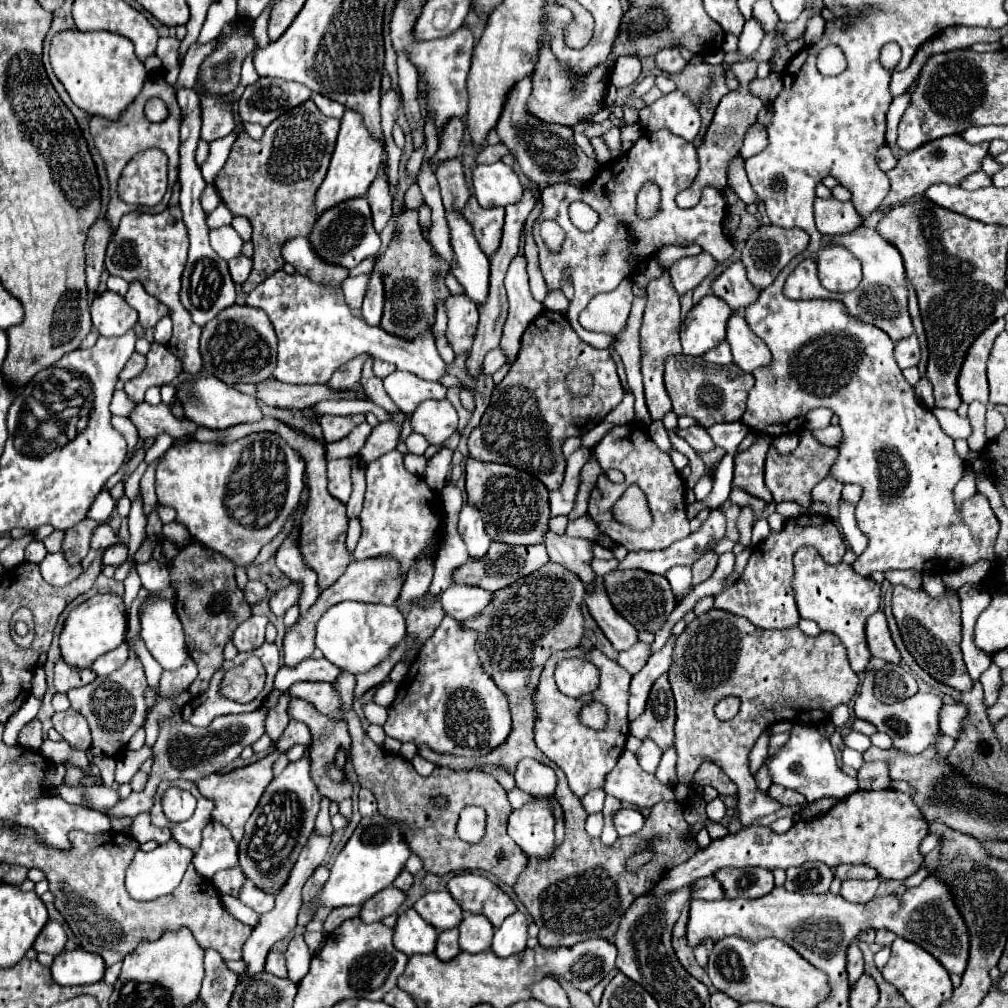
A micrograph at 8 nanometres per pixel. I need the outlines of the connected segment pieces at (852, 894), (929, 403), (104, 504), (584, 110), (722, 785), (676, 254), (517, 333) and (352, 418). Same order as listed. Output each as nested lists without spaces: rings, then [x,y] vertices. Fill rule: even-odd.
[[[862,879],[844,881],[840,895],[844,899],[848,899],[850,903],[868,903],[874,897],[878,885],[880,885],[878,879],[872,879],[872,881],[862,881]]]
[[[922,377],[920,379],[920,383],[914,387],[914,391],[916,391],[916,397],[918,397],[918,401],[926,407],[926,409],[934,409],[934,397],[932,397],[932,383],[926,379],[926,377]]]
[[[102,491],[102,493],[94,499],[94,503],[90,505],[90,509],[88,509],[88,513],[86,513],[86,519],[94,519],[94,521],[104,523],[104,521],[110,517],[112,509],[114,509],[114,499],[110,497],[110,491]]]
[[[549,44],[544,45],[539,53],[532,79],[532,93],[528,97],[528,111],[536,115],[542,121],[548,123],[560,123],[570,125],[578,123],[582,117],[598,113],[604,107],[604,91],[609,81],[609,69],[611,65],[601,64],[594,67],[585,78],[585,86],[581,93],[572,93],[572,76],[566,72],[567,65],[562,65],[550,49]],[[606,79],[606,80],[605,80]],[[606,84],[606,85],[605,85]],[[550,85],[550,87],[548,87]]]
[[[704,761],[700,767],[698,767],[698,771],[696,771],[696,775],[694,775],[694,783],[696,785],[712,785],[722,797],[726,797],[726,795],[730,795],[730,797],[738,797],[738,789],[736,789],[736,785],[730,781],[730,777],[718,767],[718,765],[714,765],[714,763],[710,763],[710,761]]]
[[[690,245],[689,247],[666,246],[658,252],[657,257],[660,264],[669,269],[677,260],[686,256],[695,256],[702,252],[699,245]]]
[[[520,253],[510,261],[510,267],[506,271],[506,291],[508,291],[510,311],[508,311],[508,319],[504,325],[500,347],[506,351],[508,361],[516,361],[524,329],[544,309],[542,303],[532,301],[530,287],[528,287],[528,275],[526,275],[526,257]]]
[[[360,413],[360,415],[346,415],[346,417],[324,415],[322,421],[320,421],[320,427],[322,427],[326,443],[332,443],[332,441],[340,441],[342,437],[346,437],[362,421],[366,421],[364,413]]]

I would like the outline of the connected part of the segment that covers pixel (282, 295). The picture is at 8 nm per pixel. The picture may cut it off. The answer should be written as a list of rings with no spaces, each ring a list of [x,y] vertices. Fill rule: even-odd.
[[[276,271],[248,293],[246,303],[262,309],[276,329],[278,365],[274,369],[274,377],[278,381],[308,385],[326,383],[340,365],[352,361],[352,357],[358,357],[360,353],[392,363],[400,371],[414,373],[424,381],[440,381],[446,375],[446,363],[436,351],[434,337],[424,333],[414,341],[404,341],[388,335],[380,327],[368,325],[364,319],[350,313],[340,287],[330,289],[300,273],[288,275],[284,271]]]

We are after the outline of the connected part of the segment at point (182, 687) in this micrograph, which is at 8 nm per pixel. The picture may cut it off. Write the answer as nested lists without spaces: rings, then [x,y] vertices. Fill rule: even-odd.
[[[188,657],[186,663],[178,671],[164,671],[162,673],[160,695],[164,695],[164,697],[176,697],[176,695],[184,693],[192,685],[196,675],[198,675],[196,663]]]

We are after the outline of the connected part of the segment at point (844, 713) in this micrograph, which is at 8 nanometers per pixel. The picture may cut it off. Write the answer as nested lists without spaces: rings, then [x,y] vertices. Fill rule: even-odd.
[[[846,705],[836,707],[836,709],[832,711],[832,723],[834,723],[834,727],[836,727],[836,729],[844,727],[848,719],[850,719],[850,711],[848,711],[848,707],[846,707]]]

